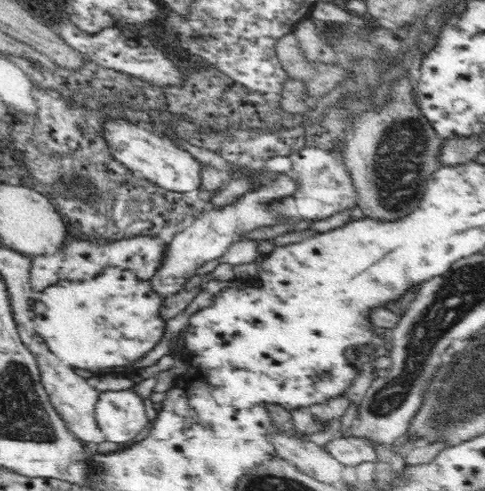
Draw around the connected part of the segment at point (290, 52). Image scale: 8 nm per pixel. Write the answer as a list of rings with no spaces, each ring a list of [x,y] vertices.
[[[293,32],[281,36],[276,42],[275,50],[287,74],[305,83],[308,94],[313,98],[328,94],[335,85],[350,79],[336,65],[306,59]]]

